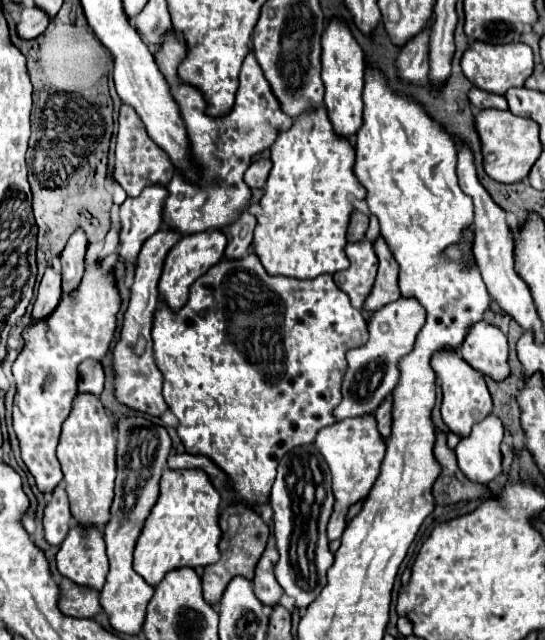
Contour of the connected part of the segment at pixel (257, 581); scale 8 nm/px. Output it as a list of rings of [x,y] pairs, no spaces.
[[[266,548],[266,552],[262,554],[262,558],[256,566],[256,576],[252,580],[256,598],[268,608],[276,606],[280,596],[284,594],[282,586],[278,586],[278,580],[274,578],[276,562],[278,562],[278,550],[276,548]]]

